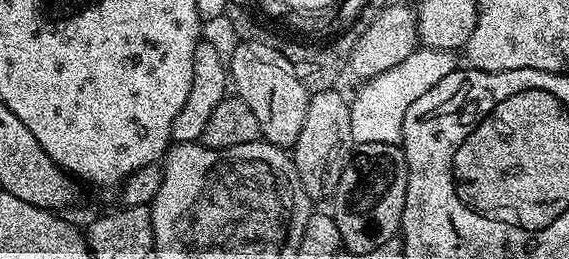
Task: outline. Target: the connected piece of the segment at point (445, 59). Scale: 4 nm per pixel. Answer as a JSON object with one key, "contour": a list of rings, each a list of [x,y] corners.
{"contour":[[[418,47],[395,67],[366,80],[350,104],[351,133],[355,144],[398,144],[401,140],[403,119],[411,103],[415,103],[420,95],[425,95],[431,87],[438,85],[440,79],[445,79],[459,67],[456,57],[458,56],[452,50]]]}

